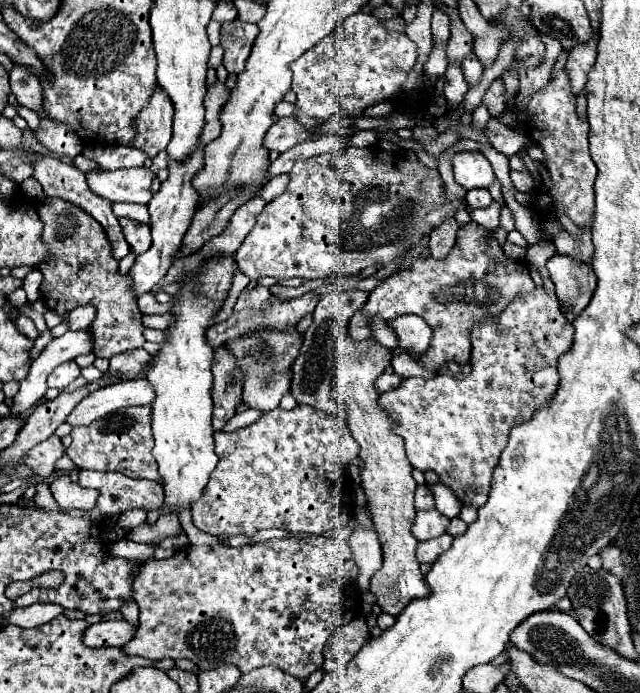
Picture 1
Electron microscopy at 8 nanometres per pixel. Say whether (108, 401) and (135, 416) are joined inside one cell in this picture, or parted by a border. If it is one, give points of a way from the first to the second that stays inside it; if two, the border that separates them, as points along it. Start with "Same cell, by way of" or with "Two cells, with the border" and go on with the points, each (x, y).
Two cells, with the border (74, 426), (89, 425), (92, 421), (101, 419), (108, 415), (108, 413), (113, 413), (118, 409), (151, 405)

